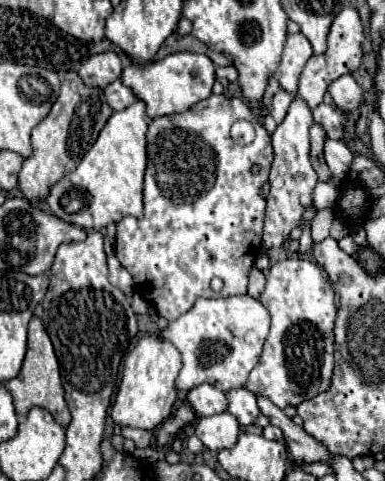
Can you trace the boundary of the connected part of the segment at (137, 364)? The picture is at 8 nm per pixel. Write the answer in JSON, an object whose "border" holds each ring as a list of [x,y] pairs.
{"border":[[[144,336],[134,350],[128,352],[122,370],[122,382],[112,406],[112,420],[116,426],[156,430],[172,412],[176,402],[174,380],[180,372],[180,352],[170,342],[160,342],[156,336]]]}

